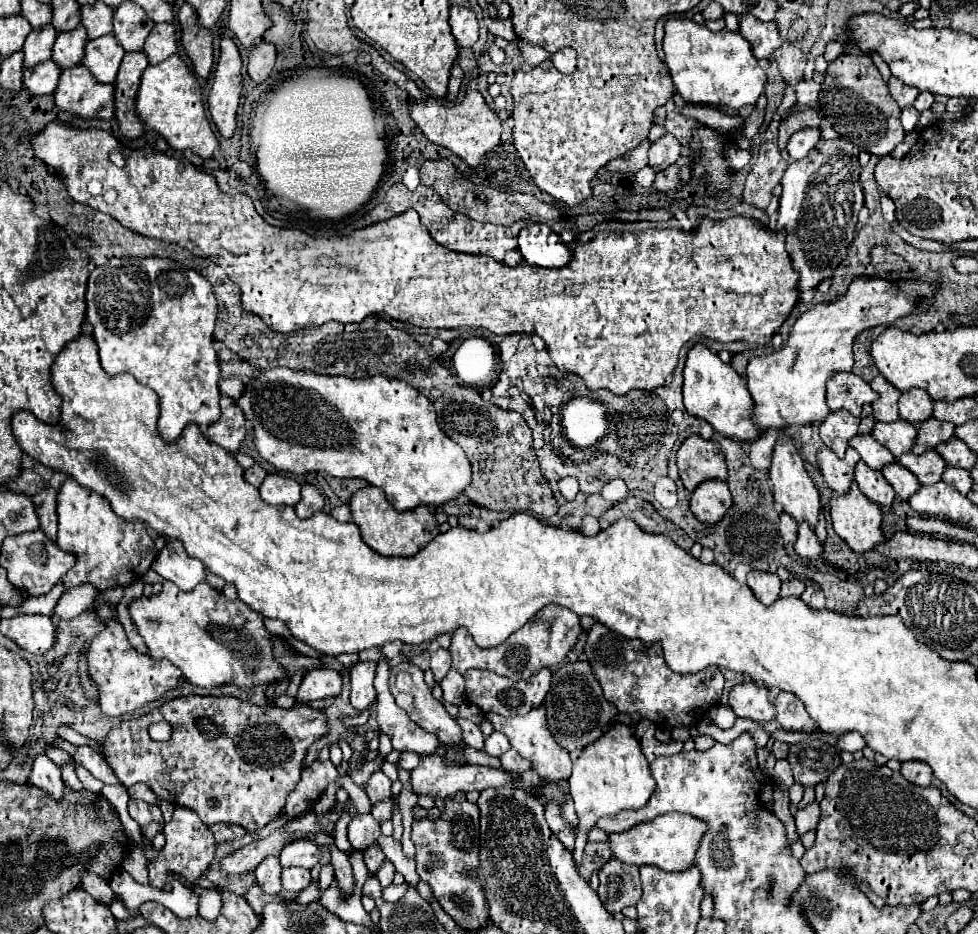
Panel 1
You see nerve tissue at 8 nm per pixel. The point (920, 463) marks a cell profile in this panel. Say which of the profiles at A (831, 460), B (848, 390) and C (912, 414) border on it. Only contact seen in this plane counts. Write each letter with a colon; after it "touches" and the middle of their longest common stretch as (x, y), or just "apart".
A: apart
B: apart
C: apart

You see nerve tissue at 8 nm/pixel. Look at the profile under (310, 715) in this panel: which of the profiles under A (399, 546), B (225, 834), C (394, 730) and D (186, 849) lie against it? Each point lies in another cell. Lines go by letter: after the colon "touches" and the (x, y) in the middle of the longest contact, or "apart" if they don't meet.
A: apart
B: touches (229, 823)
C: apart
D: touches (195, 814)

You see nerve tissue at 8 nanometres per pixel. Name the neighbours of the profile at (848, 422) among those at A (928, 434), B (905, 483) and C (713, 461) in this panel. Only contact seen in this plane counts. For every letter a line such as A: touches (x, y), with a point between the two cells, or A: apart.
A: apart
B: apart
C: apart

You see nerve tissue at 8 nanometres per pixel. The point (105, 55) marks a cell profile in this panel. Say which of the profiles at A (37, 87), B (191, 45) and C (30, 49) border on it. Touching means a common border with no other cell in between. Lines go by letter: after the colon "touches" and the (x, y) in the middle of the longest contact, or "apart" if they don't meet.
A: apart
B: apart
C: apart

